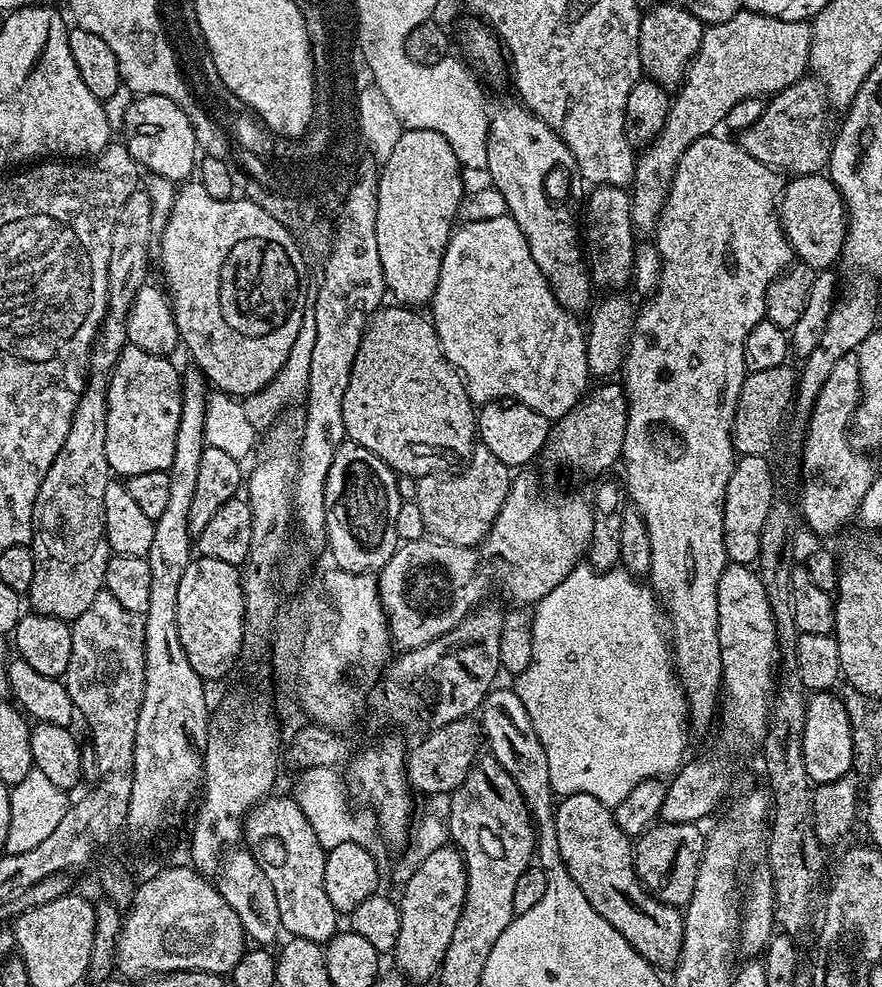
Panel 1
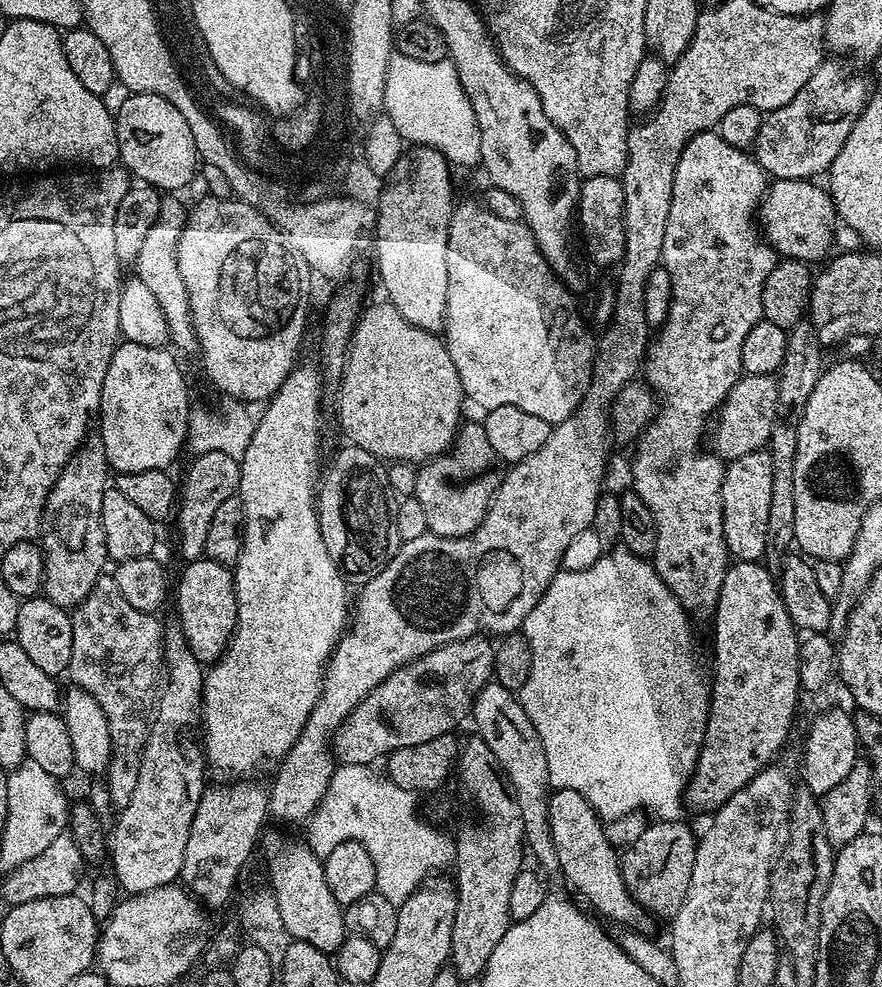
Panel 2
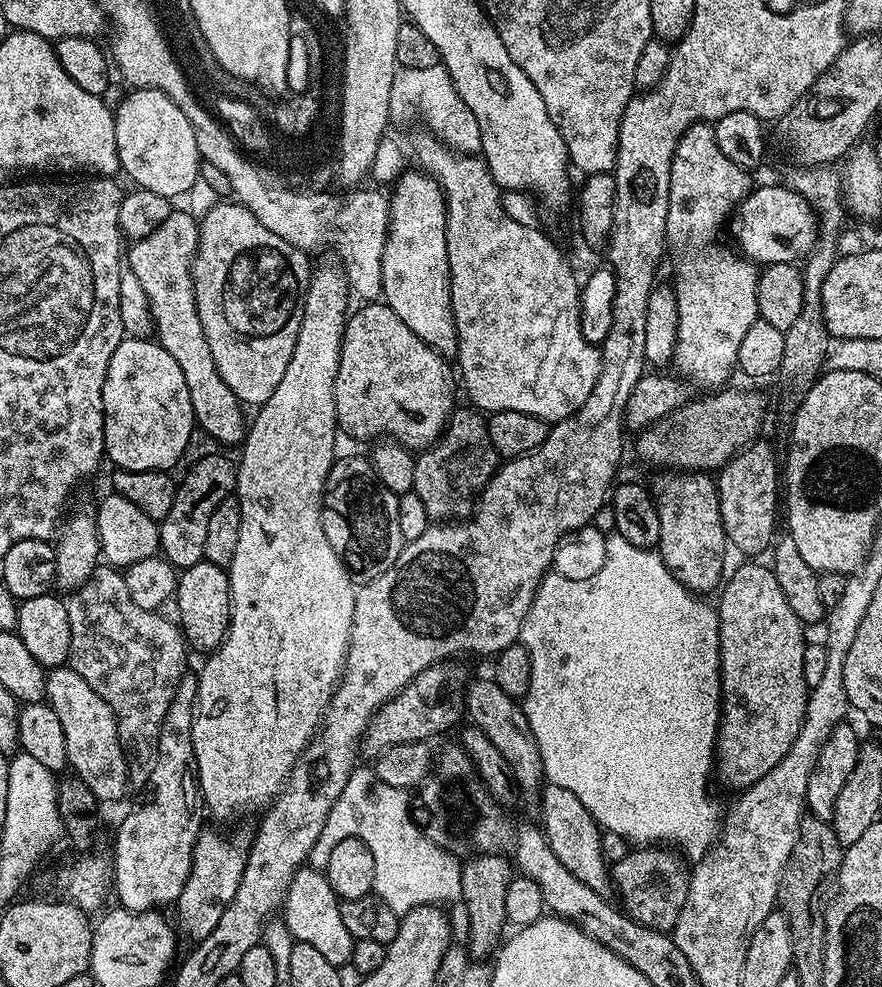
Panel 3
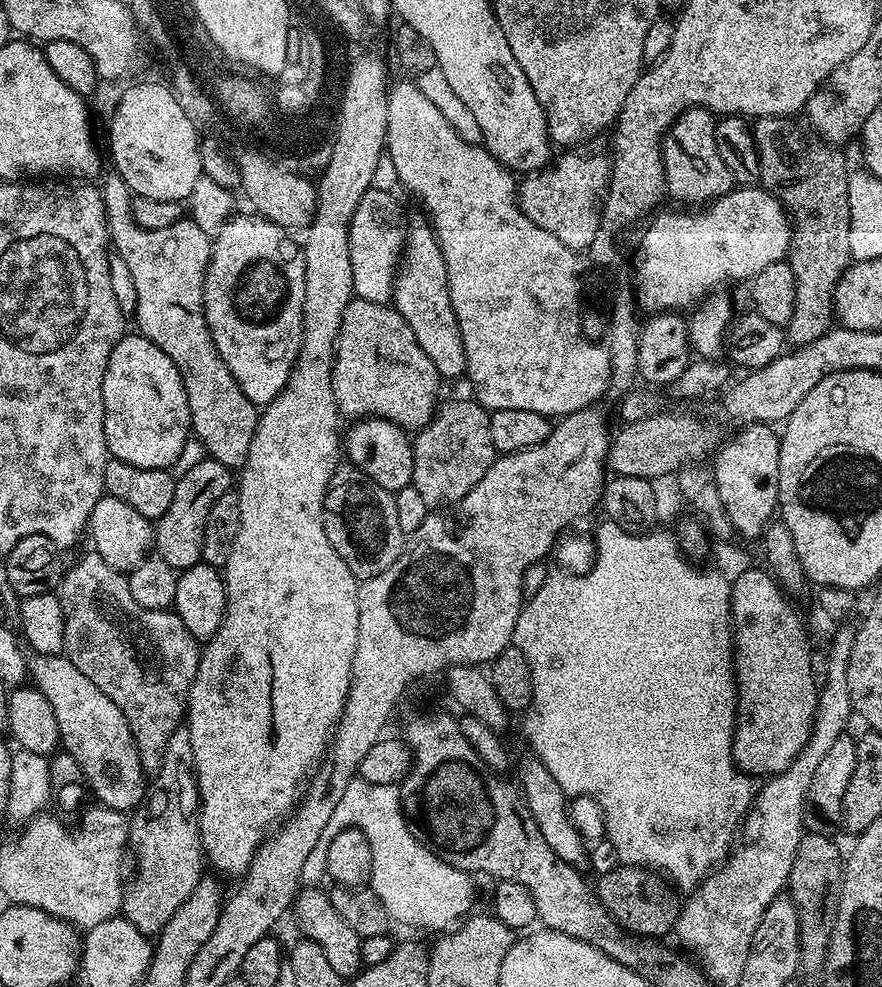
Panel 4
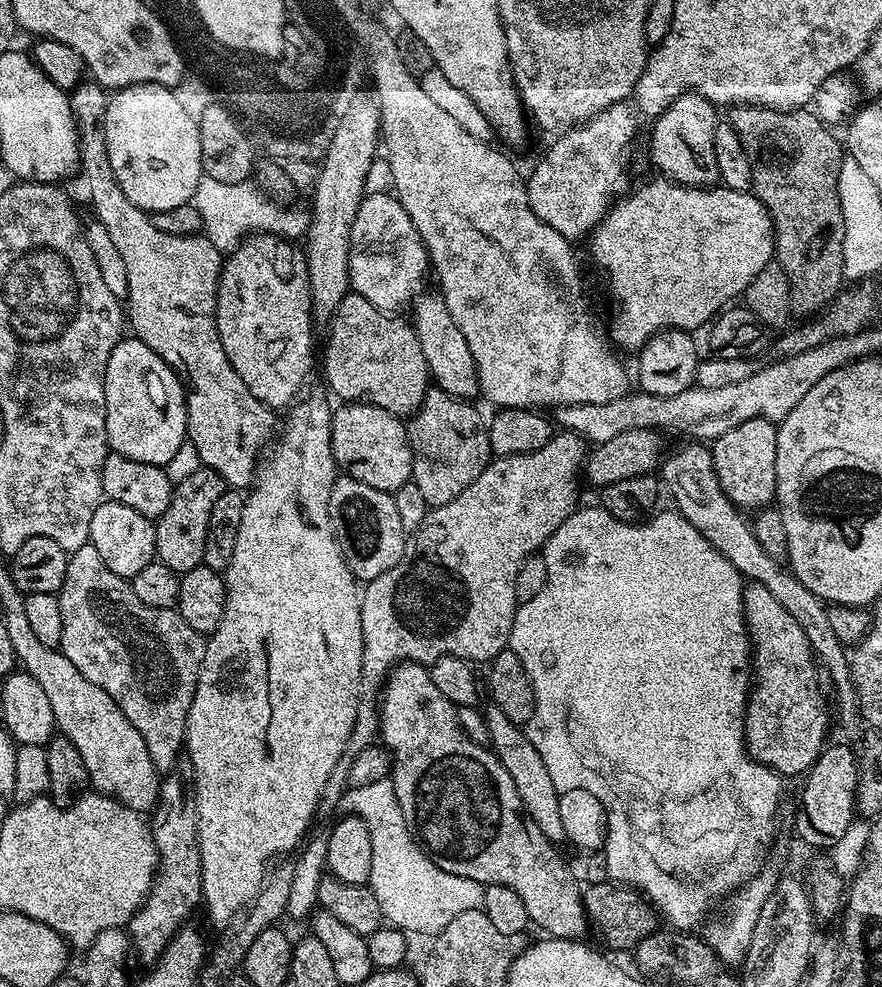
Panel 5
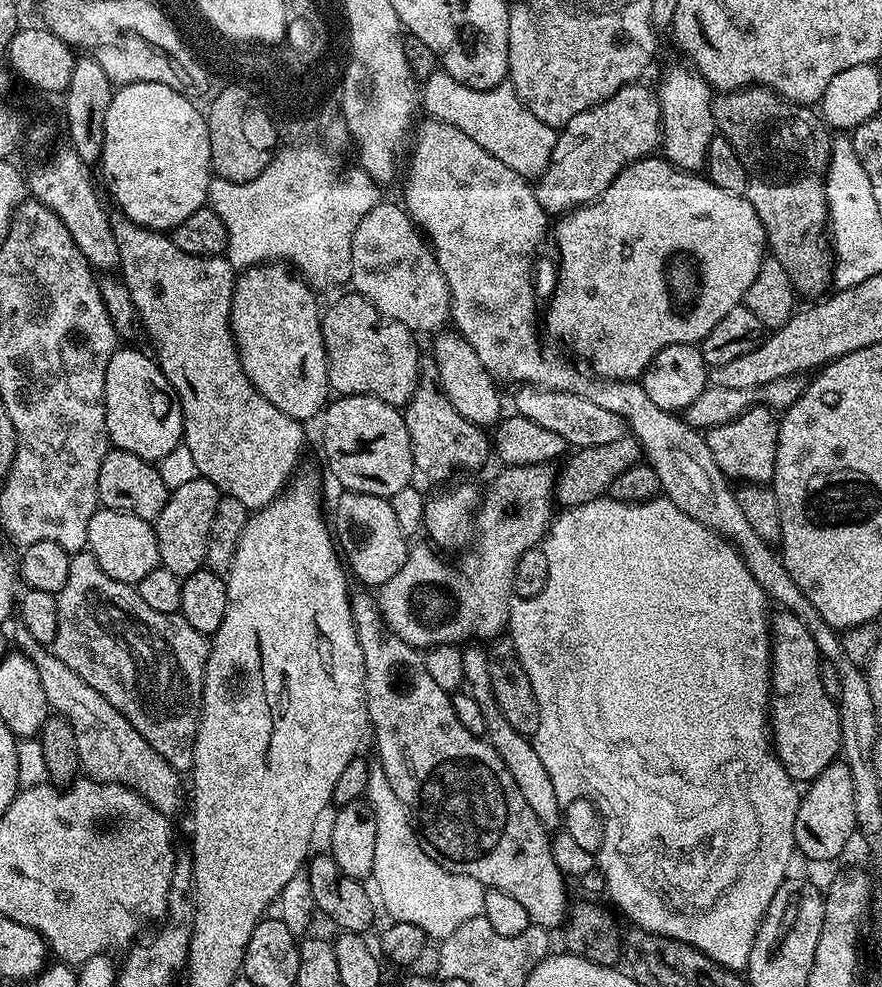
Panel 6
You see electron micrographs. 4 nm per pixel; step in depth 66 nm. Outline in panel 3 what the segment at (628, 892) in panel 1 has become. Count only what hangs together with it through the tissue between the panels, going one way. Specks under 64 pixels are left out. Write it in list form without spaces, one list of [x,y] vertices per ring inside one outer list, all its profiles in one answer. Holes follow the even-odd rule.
[[[545,783],[539,793],[539,800],[539,823],[542,825],[544,839],[547,840],[550,850],[554,850],[558,862],[562,862],[562,866],[566,866],[566,870],[570,870],[574,878],[578,878],[578,882],[586,882],[590,890],[607,893],[607,888],[608,891],[610,888],[610,868],[602,854],[600,825],[592,819],[586,806],[582,806],[582,802],[578,802],[578,798],[562,786]]]

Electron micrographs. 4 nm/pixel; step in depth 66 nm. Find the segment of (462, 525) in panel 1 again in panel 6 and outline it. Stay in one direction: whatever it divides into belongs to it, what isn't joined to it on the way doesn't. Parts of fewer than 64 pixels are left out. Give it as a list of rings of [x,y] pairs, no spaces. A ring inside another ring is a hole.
[[[431,354],[420,357],[420,377],[416,380],[412,397],[403,405],[406,430],[410,430],[410,450],[414,454],[416,472],[432,480],[444,480],[451,472],[463,468],[480,468],[490,456],[490,436],[481,425],[470,422],[450,406],[440,389],[438,366]]]

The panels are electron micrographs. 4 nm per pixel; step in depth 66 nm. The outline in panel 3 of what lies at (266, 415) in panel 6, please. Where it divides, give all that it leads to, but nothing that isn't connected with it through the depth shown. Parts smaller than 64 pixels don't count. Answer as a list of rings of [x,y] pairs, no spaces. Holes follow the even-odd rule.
[[[187,210],[173,211],[172,215],[158,226],[146,238],[135,241],[132,249],[126,252],[127,271],[142,282],[142,290],[146,290],[146,298],[150,302],[150,314],[152,315],[152,327],[155,339],[178,362],[182,370],[182,378],[186,378],[186,386],[190,390],[190,402],[194,406],[194,414],[199,431],[205,432],[213,442],[220,444],[239,445],[246,435],[246,416],[244,420],[245,405],[240,399],[222,382],[218,374],[218,366],[214,366],[214,354],[210,354],[210,342],[206,342],[206,334],[202,330],[202,322],[198,318],[198,306],[196,305],[196,291],[192,285],[192,258],[200,247],[200,230],[197,217]]]

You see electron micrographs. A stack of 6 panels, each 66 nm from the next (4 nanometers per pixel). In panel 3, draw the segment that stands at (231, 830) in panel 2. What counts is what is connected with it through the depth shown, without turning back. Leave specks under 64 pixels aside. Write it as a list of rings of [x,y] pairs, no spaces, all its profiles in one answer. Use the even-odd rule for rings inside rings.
[[[208,827],[201,831],[194,846],[192,865],[190,874],[186,878],[186,886],[174,905],[174,911],[176,911],[174,924],[183,939],[185,936],[186,939],[192,940],[191,942],[199,942],[206,938],[206,934],[210,934],[210,930],[214,930],[214,926],[218,926],[218,921],[222,918],[226,906],[230,906],[230,902],[234,902],[234,894],[238,894],[238,882],[242,882],[242,870],[246,866],[248,851],[252,849],[252,838],[251,831],[236,832],[233,836],[223,836],[222,833],[215,832],[214,829]]]

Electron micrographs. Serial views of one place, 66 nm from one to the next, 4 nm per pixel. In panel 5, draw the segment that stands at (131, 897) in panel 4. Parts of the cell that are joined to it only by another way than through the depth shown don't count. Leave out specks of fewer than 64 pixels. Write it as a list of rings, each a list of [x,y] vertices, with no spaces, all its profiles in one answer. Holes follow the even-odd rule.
[[[176,774],[165,775],[160,781],[158,807],[150,820],[158,861],[156,879],[152,882],[152,889],[148,891],[143,906],[128,919],[126,925],[126,935],[135,955],[137,952],[148,966],[156,963],[172,935],[185,927],[187,920],[184,919],[202,904],[200,851],[196,841],[196,822],[189,808],[189,801],[188,804],[184,801],[183,782]]]

